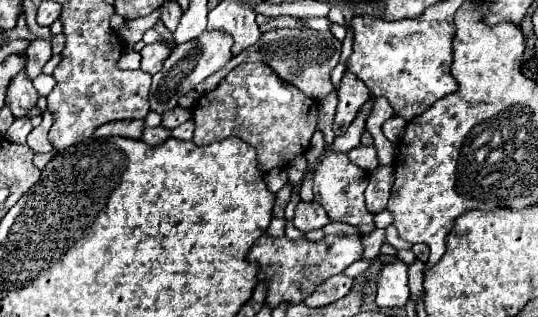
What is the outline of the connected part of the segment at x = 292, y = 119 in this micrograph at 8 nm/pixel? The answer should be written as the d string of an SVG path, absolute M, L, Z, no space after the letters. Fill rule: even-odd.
M243 62L233 68L213 92L207 92L197 100L193 122L193 142L197 146L237 136L255 148L259 170L269 172L287 166L309 148L317 122L317 102L307 98L293 84L281 80L267 64Z

